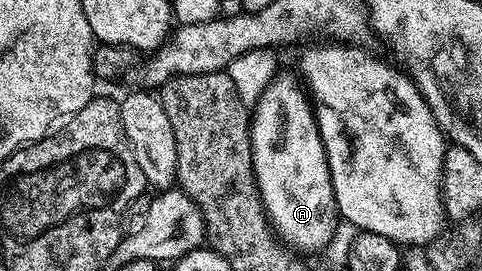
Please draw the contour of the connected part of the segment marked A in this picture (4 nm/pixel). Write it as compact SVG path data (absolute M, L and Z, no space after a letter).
M282 75L271 80L251 115L255 180L278 236L292 248L307 252L332 237L337 208L313 105L300 84L299 88Z

